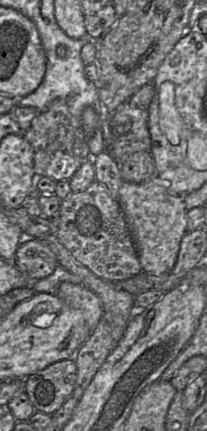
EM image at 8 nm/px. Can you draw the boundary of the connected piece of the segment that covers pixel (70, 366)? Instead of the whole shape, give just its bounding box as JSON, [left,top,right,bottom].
[24,359,77,415]

